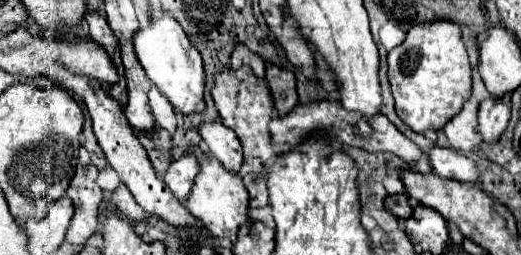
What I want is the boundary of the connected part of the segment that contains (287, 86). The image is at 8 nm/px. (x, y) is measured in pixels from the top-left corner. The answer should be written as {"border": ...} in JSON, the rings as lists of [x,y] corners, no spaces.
{"border":[[[266,64],[266,80],[268,80],[278,114],[286,116],[298,102],[294,72],[278,68],[274,64]]]}

